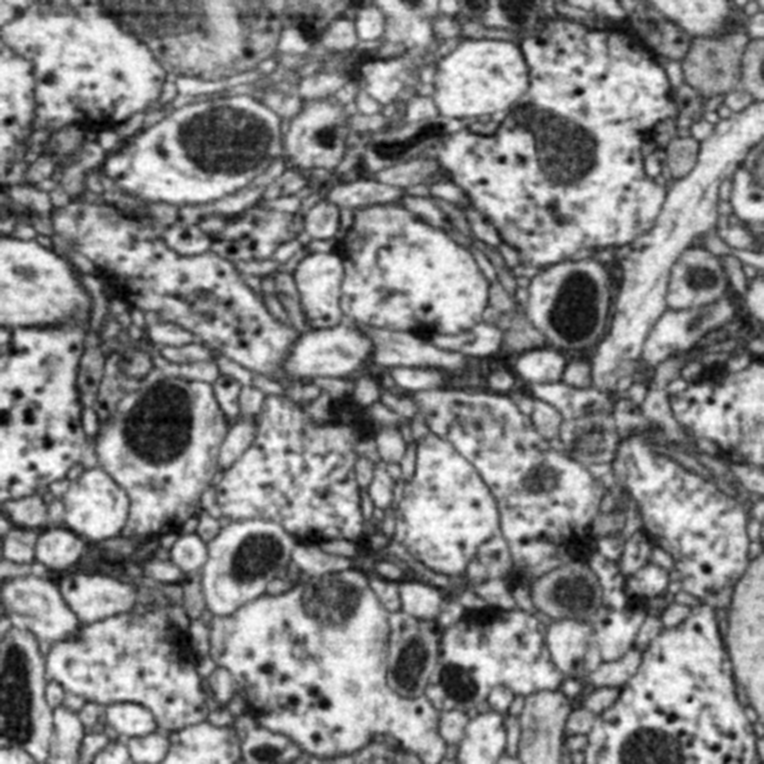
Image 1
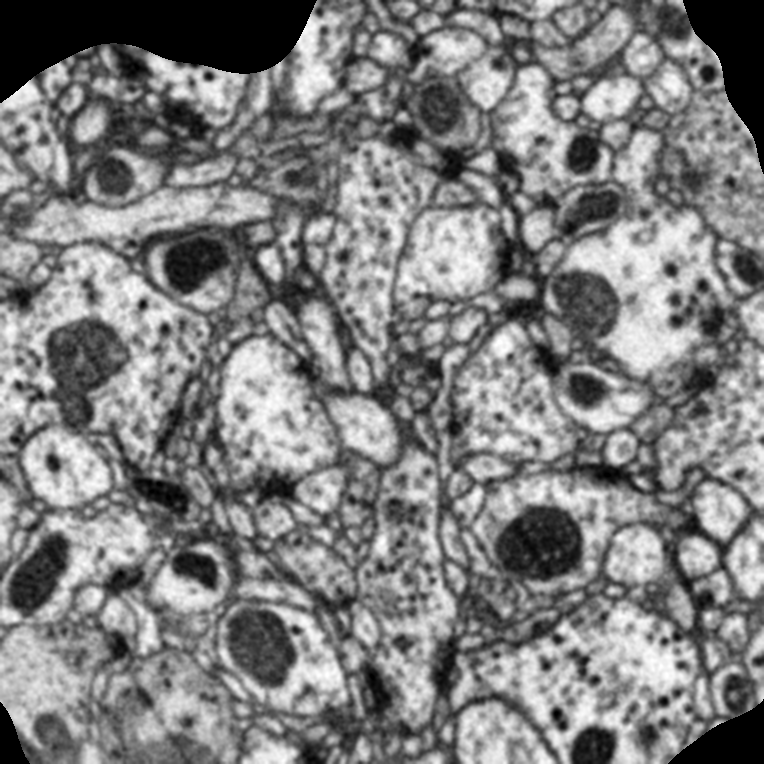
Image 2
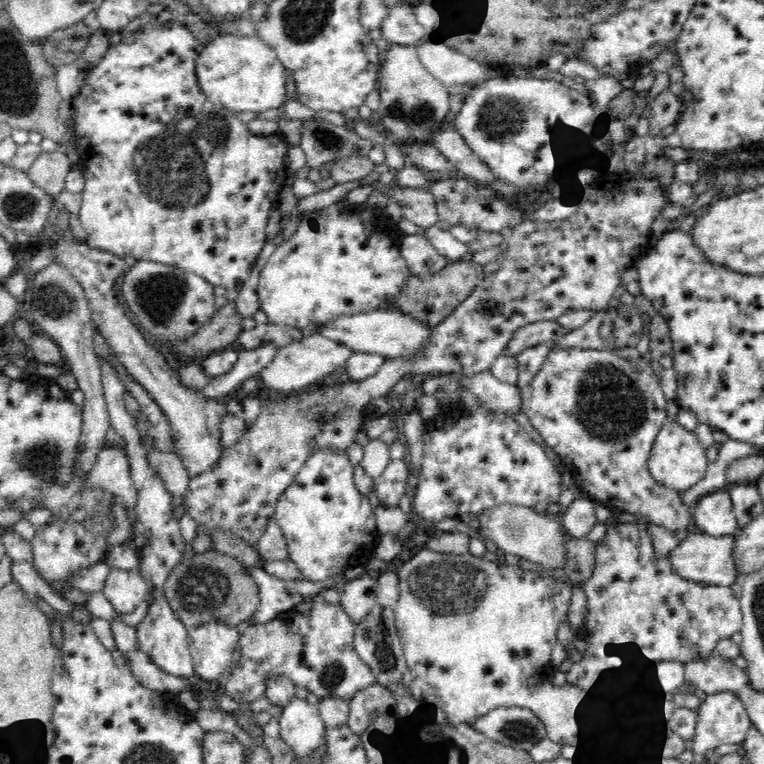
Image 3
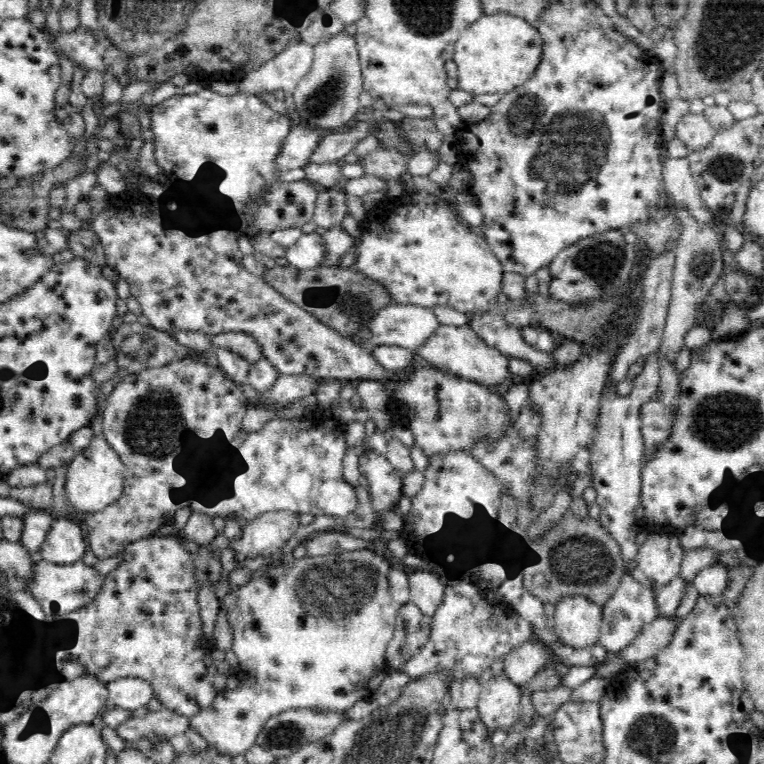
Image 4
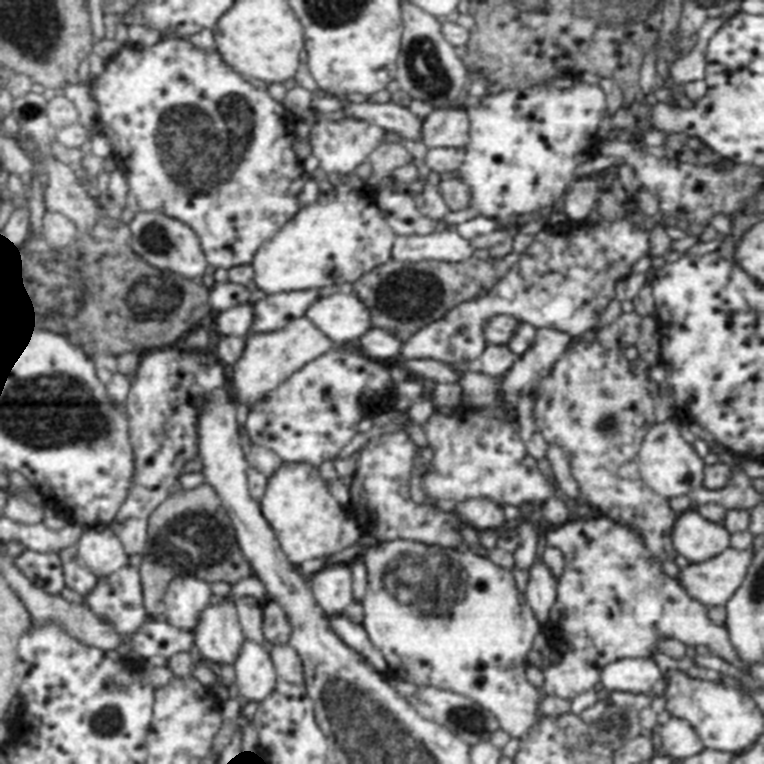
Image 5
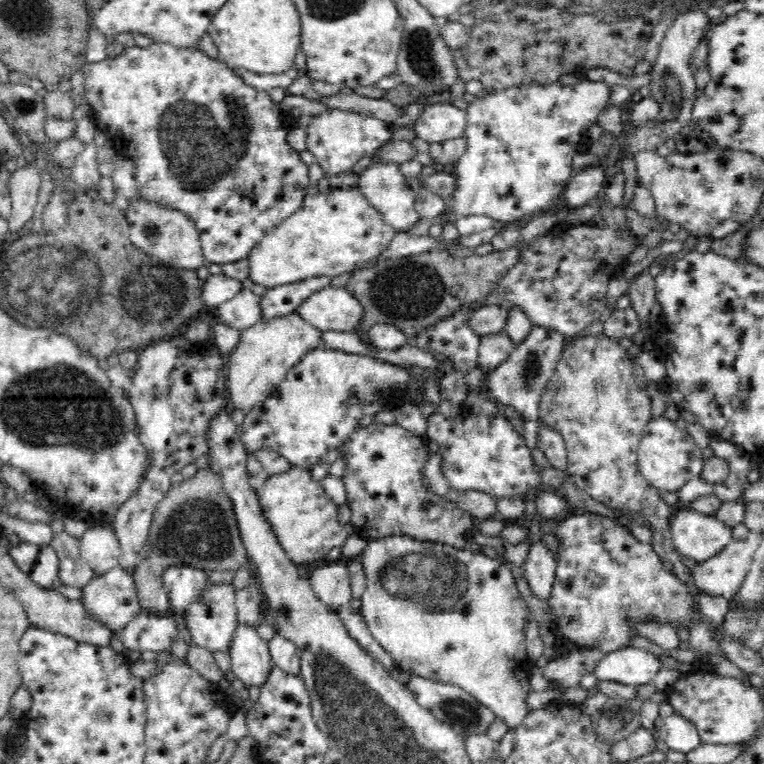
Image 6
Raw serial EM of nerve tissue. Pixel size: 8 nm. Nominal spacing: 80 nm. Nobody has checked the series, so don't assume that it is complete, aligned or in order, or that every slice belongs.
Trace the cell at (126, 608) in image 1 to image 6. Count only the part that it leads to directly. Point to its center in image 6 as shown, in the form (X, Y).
(722, 576)

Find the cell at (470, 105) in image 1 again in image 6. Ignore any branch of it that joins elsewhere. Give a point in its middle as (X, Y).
(259, 29)

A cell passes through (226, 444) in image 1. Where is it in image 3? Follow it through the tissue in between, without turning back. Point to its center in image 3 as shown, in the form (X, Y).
(498, 397)

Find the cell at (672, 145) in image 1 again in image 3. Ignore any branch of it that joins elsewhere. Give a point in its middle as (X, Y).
(51, 170)

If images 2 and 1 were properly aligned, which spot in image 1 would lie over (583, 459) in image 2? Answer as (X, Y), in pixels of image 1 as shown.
(204, 507)

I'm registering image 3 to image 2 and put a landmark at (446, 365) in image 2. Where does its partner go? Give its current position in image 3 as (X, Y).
(410, 444)

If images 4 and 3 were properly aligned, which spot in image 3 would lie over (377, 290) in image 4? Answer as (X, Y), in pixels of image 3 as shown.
(377, 290)

